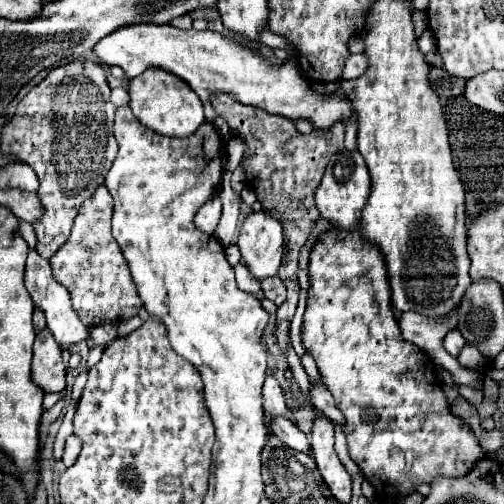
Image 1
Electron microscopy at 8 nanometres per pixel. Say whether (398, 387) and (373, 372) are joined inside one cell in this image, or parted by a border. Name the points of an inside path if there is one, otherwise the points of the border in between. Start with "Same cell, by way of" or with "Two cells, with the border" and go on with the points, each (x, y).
Same cell, by way of (386, 377)

